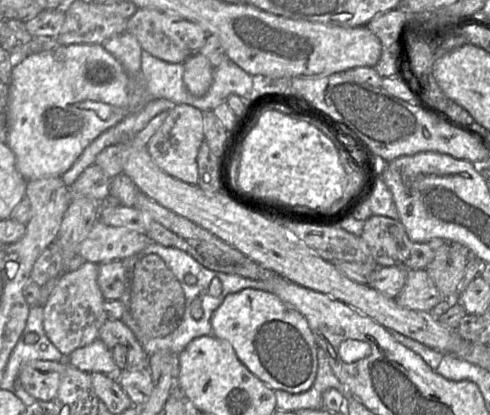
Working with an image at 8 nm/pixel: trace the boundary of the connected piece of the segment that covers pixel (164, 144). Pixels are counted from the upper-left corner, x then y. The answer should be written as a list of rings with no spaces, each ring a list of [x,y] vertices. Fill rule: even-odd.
[[[176,104],[150,138],[147,149],[153,161],[164,172],[188,184],[198,185],[197,155],[204,141],[203,112],[191,105]]]

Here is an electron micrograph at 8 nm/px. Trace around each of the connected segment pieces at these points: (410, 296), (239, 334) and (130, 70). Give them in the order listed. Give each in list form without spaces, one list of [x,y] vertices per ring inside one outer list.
[[[425,269],[408,271],[406,282],[395,302],[404,308],[430,312],[445,298],[429,278]]]
[[[245,288],[229,294],[211,317],[212,335],[227,341],[239,360],[274,391],[301,393],[314,384],[318,345],[306,318],[278,296]]]
[[[124,32],[115,35],[104,43],[104,47],[132,78],[138,79],[141,76],[142,47],[133,34]]]

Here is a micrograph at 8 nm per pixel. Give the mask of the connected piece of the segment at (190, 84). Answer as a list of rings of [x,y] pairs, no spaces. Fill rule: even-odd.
[[[197,52],[184,62],[183,81],[188,92],[195,97],[204,96],[213,82],[214,67]]]

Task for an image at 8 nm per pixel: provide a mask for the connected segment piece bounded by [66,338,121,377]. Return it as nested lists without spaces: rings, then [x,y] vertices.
[[[99,338],[74,350],[66,357],[66,361],[86,373],[99,372],[114,377],[121,371],[113,359],[111,350]]]

